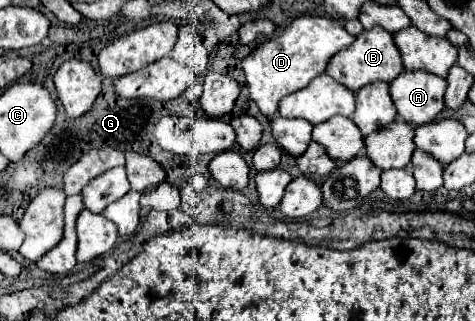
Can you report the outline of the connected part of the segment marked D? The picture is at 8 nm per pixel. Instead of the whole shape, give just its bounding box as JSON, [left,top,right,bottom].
[242,17,354,119]

